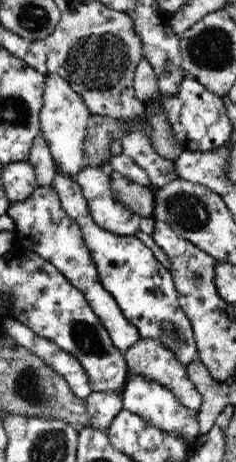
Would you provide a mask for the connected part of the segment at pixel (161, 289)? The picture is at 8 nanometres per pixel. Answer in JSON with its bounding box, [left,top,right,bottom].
[52,172,199,366]

